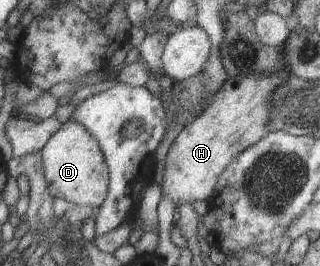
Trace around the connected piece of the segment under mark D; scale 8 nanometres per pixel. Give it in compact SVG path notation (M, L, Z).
M68 119L49 136L39 154L47 192L52 199L65 199L73 204L93 207L95 210L105 200L108 166L97 140L81 124Z

